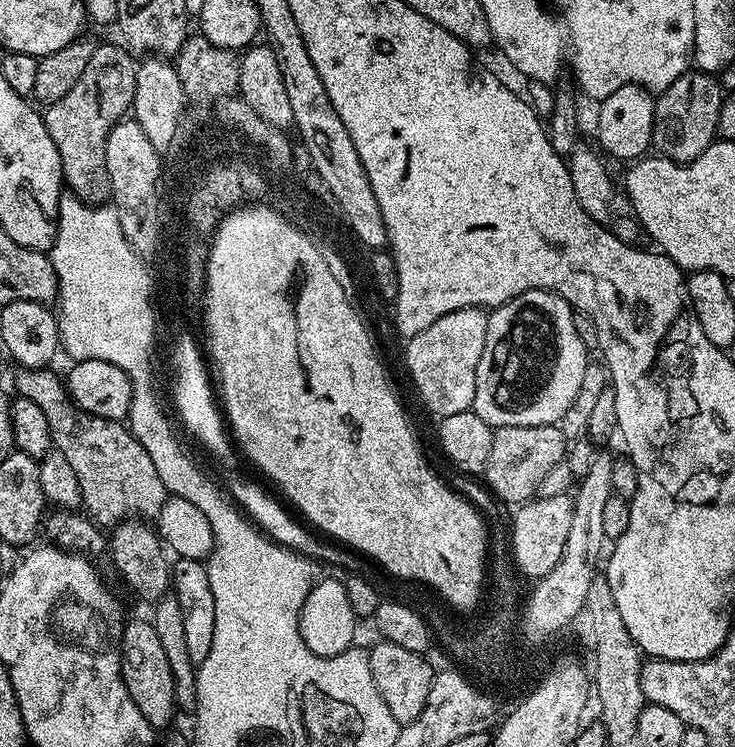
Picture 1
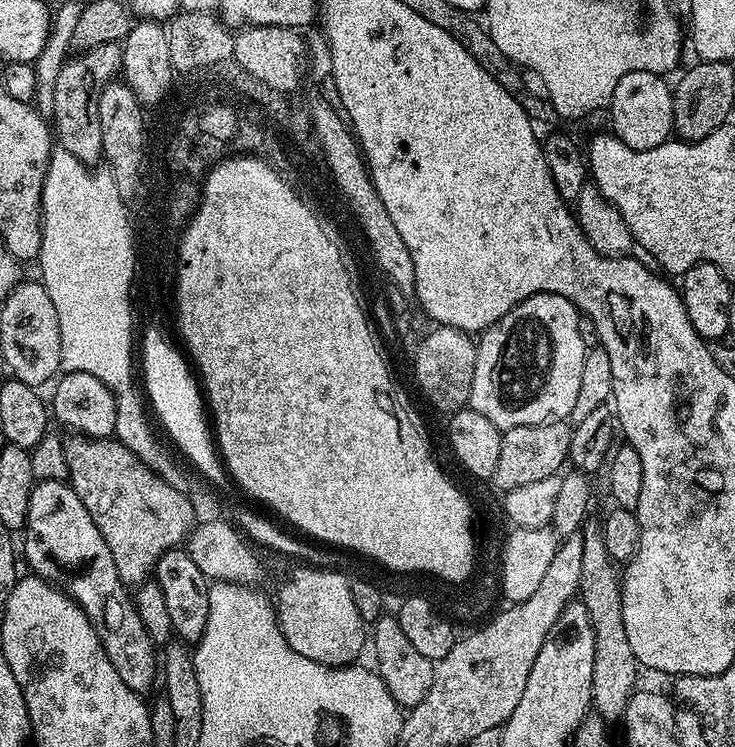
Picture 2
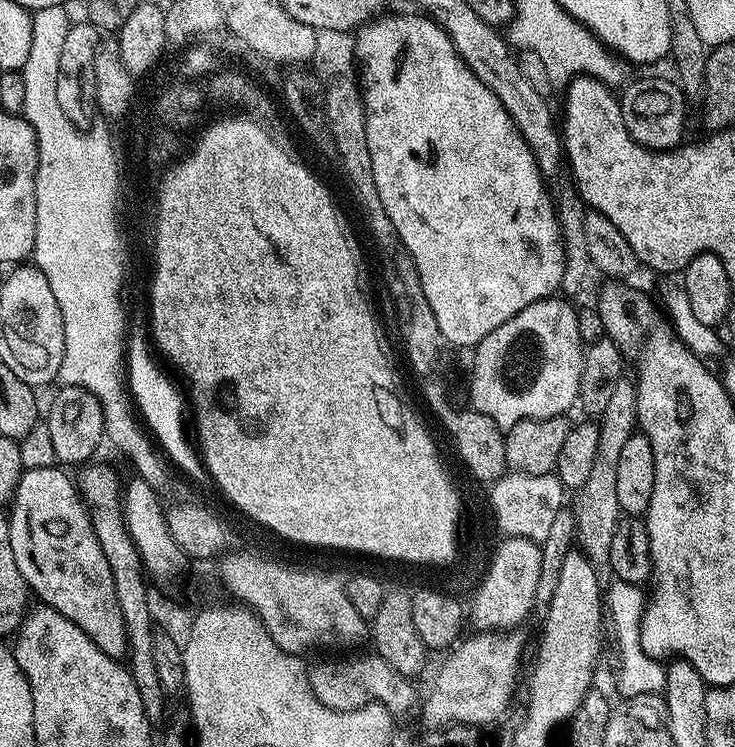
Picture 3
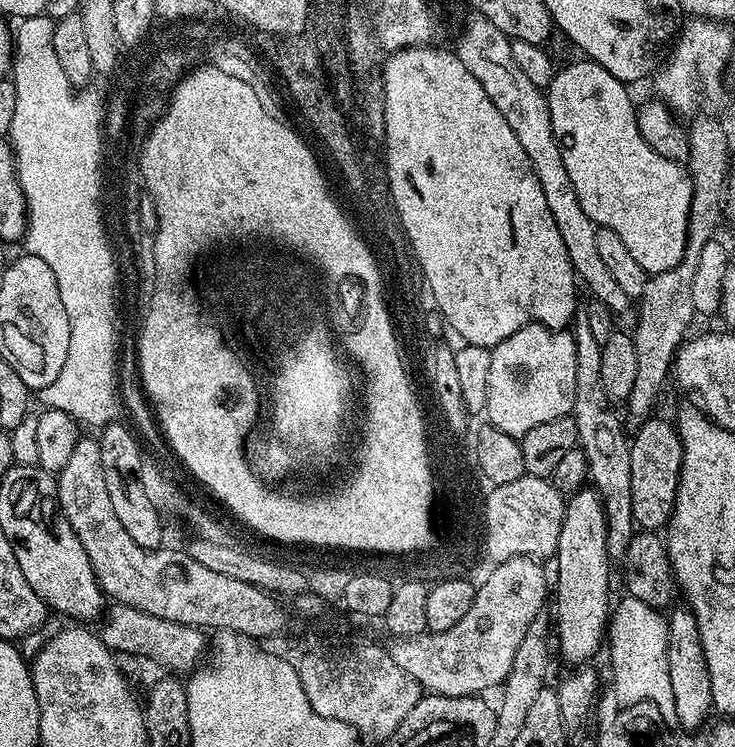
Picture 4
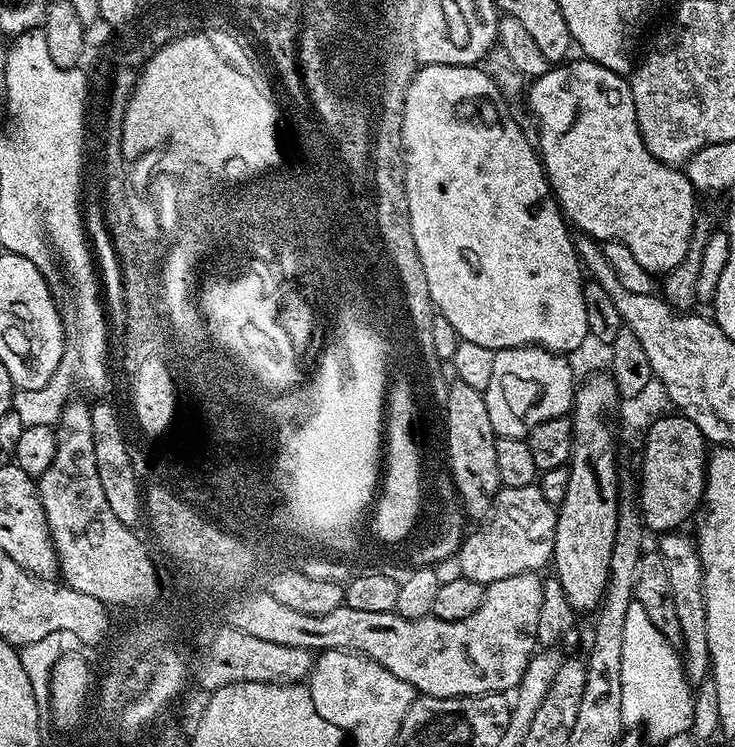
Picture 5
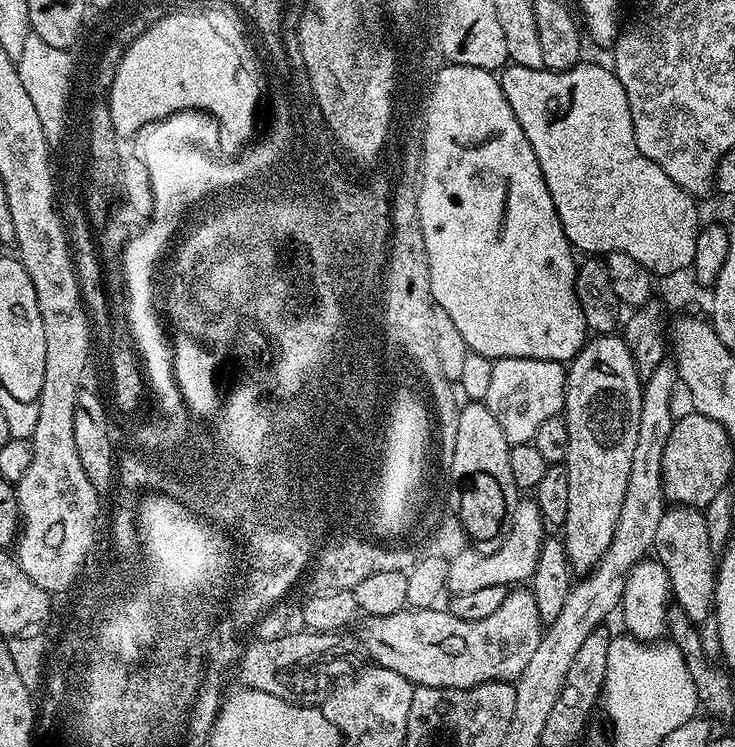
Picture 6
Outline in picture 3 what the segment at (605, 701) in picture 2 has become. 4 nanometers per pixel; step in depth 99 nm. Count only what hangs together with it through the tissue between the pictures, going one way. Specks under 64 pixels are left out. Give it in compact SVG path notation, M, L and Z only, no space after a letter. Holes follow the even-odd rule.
M621 382L614 390L609 405L600 417L597 453L594 456L593 470L589 481L580 489L580 502L576 506L577 545L592 564L600 568L607 565L610 556L611 539L622 518L618 506L618 461L623 443L633 436L636 423L637 398L635 387L631 383Z

